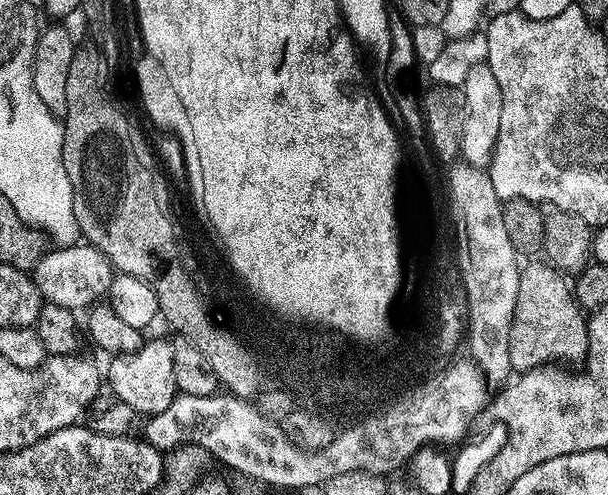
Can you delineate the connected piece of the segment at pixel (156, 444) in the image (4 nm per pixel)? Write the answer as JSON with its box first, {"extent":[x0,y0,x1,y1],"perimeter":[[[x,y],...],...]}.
{"extent":[142,393,268,460],"perimeter":[[[217,393],[206,397],[190,397],[189,395],[177,394],[176,400],[162,413],[151,416],[143,424],[142,433],[150,433],[146,440],[148,444],[161,453],[173,450],[181,441],[185,444],[201,447],[213,460],[218,458],[218,451],[214,447],[226,447],[228,443],[244,443],[240,441],[240,433],[250,433],[250,439],[260,429],[268,429],[268,423],[260,413],[256,412],[252,404],[245,399],[238,399],[231,393]]]}

